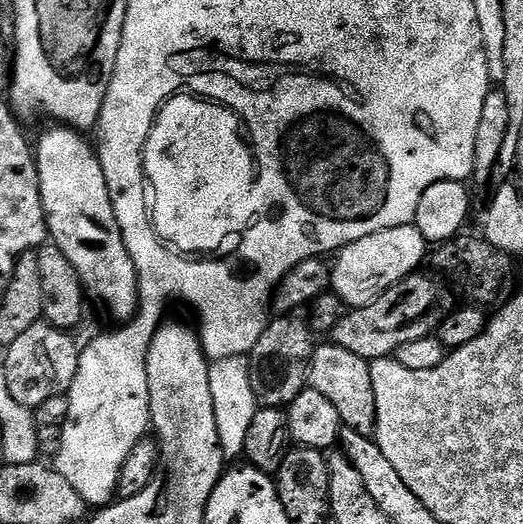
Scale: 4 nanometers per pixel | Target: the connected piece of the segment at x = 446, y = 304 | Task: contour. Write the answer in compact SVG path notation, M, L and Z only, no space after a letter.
M425 272L411 274L384 292L380 300L372 300L372 304L351 309L340 320L340 324L336 324L332 335L333 345L348 348L348 352L356 352L356 356L373 360L397 355L404 344L431 337L456 306L446 291L447 283L434 278L429 278Z

